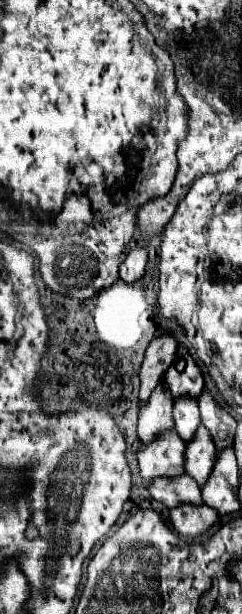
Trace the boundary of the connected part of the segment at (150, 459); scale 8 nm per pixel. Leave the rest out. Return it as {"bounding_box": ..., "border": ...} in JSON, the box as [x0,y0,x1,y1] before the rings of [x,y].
{"bounding_box":[138,431,184,483],"border":[[[176,431],[164,433],[150,445],[140,445],[138,467],[140,477],[152,483],[156,477],[178,477],[184,473],[184,449]]]}

